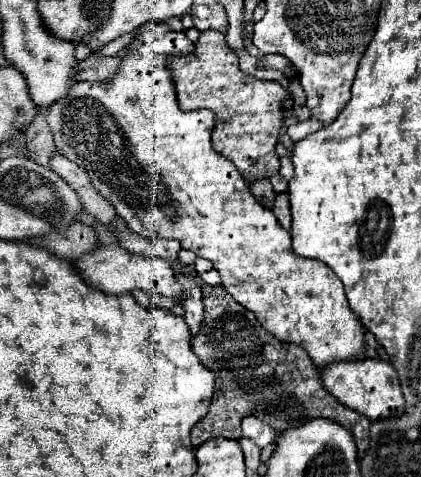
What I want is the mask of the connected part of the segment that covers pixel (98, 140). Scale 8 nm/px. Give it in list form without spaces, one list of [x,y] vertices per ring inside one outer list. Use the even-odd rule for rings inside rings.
[[[164,22],[140,26],[138,36],[128,44],[122,64],[110,82],[78,82],[64,100],[48,108],[46,122],[54,134],[56,148],[88,172],[94,188],[110,200],[132,232],[146,238],[174,238],[182,248],[210,260],[222,274],[222,286],[234,300],[254,312],[260,324],[278,340],[306,348],[318,368],[338,360],[366,358],[366,330],[360,324],[360,316],[348,308],[340,278],[326,264],[292,252],[290,234],[278,224],[272,210],[258,204],[236,166],[212,148],[210,132],[216,114],[204,108],[192,112],[178,108],[172,74],[166,70],[166,56],[188,54],[192,50],[194,44],[184,32],[174,32]],[[100,104],[106,114],[100,114]]]

